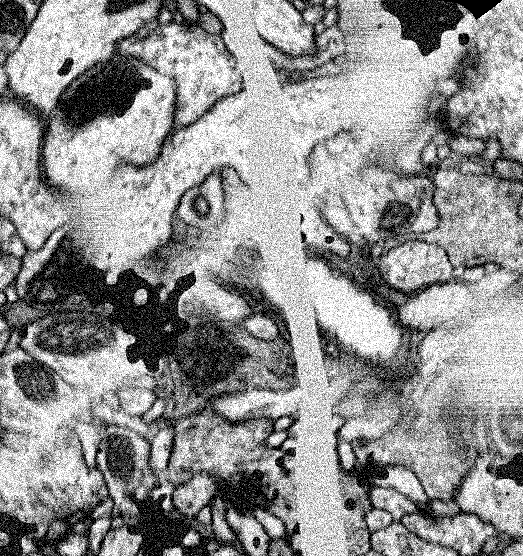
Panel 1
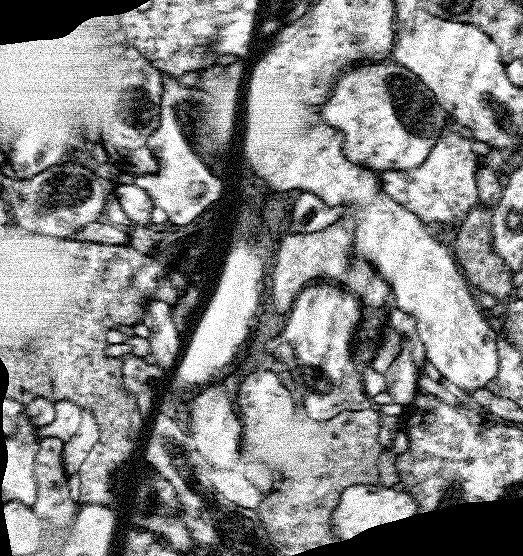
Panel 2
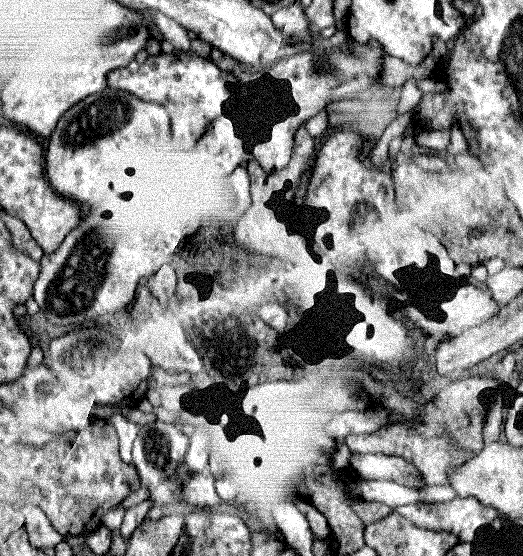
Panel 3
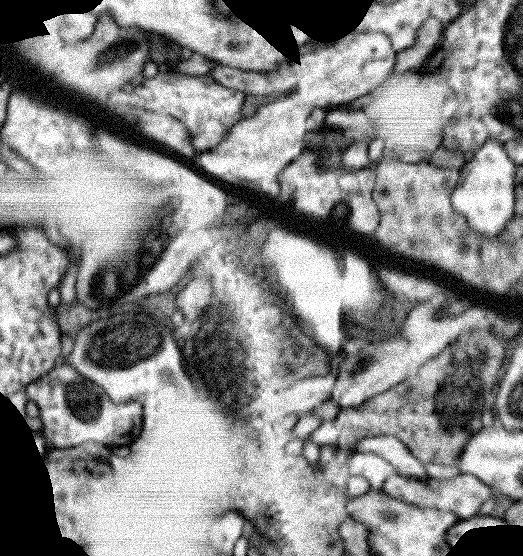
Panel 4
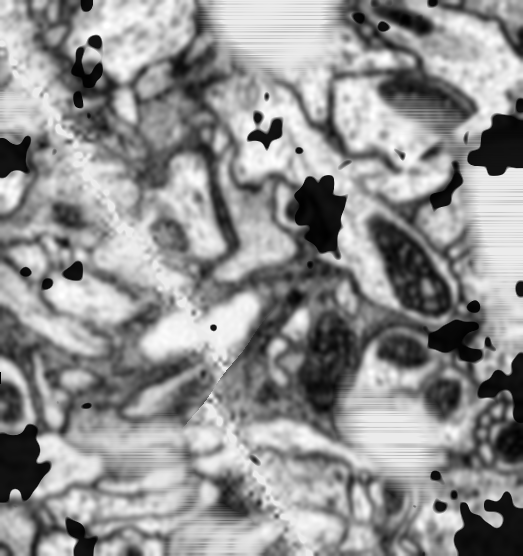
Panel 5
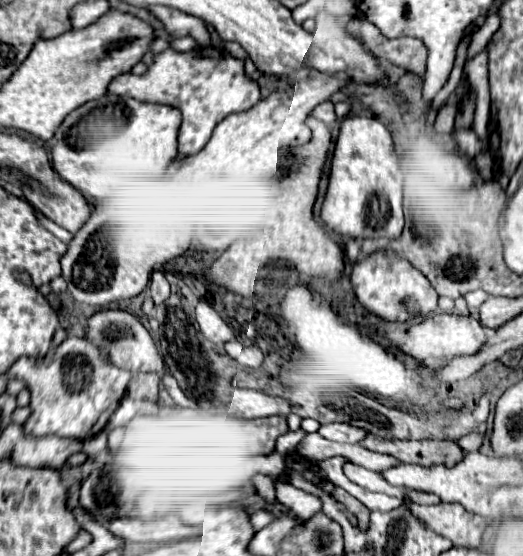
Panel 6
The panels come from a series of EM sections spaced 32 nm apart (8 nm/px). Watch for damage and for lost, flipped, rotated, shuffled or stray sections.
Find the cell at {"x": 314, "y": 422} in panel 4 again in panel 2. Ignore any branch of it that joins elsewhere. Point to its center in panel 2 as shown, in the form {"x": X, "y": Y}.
{"x": 139, "y": 346}

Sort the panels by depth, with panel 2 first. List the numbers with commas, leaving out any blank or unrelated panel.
2, 4, 1, 3, 5, 6

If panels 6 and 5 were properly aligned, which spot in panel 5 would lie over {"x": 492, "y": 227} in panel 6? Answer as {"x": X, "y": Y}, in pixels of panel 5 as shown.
{"x": 38, "y": 175}

